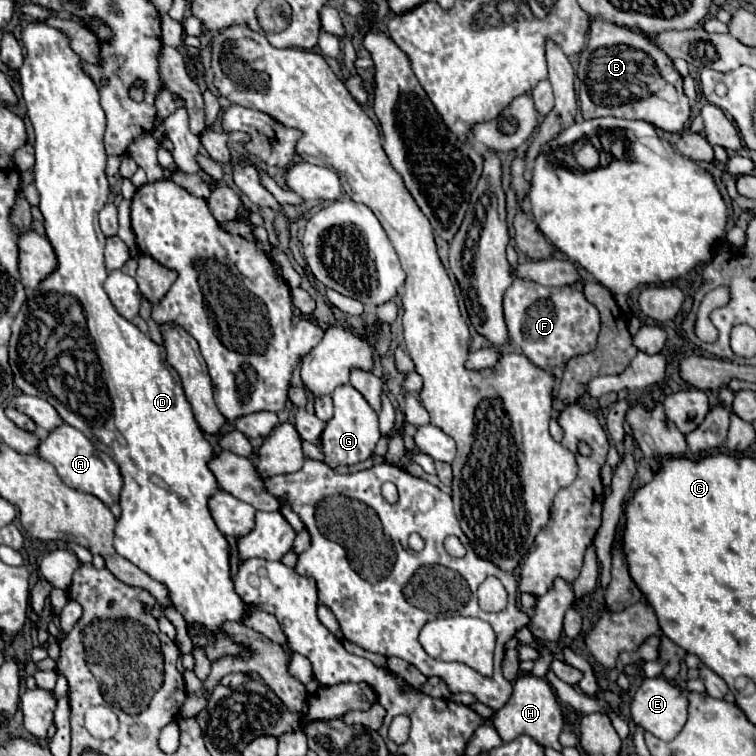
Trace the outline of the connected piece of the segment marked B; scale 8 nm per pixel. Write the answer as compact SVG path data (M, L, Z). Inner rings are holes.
M593 20L589 42L579 58L577 76L581 80L579 100L583 118L631 118L645 120L667 132L681 132L691 116L689 100L683 94L683 78L675 72L671 58L645 34L621 28L611 22ZM661 86L675 86L677 102L659 96Z

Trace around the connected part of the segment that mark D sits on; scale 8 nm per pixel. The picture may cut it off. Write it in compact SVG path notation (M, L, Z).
M29 22L23 32L21 32L21 38L23 38L23 44L27 48L27 56L25 56L25 62L23 66L19 68L19 76L21 76L21 88L23 88L23 100L25 100L25 106L27 106L27 114L29 114L29 120L35 128L35 170L33 170L33 176L35 176L35 186L39 190L39 196L41 196L41 212L43 212L43 218L45 218L45 230L47 230L47 238L51 240L53 248L55 248L55 254L57 254L57 260L59 260L59 266L57 270L45 278L35 292L29 294L27 302L21 306L15 322L13 322L13 336L11 336L11 342L9 342L9 364L13 368L13 376L15 376L15 384L29 396L39 396L43 400L47 400L57 412L59 416L63 418L65 424L77 428L79 432L83 432L101 452L109 454L117 466L121 468L121 474L123 474L123 492L121 492L121 518L117 522L117 528L115 528L115 552L127 560L131 560L137 568L141 568L143 572L147 572L153 580L161 582L167 590L169 590L169 600L171 600L171 606L185 618L187 622L187 630L191 632L193 624L197 624L203 634L197 634L197 636L191 636L193 640L193 648L201 648L207 658L211 662L219 660L221 656L239 656L243 646L233 642L229 638L229 634L221 632L221 624L223 622L243 622L243 614L245 612L253 612L255 606L247 604L233 588L233 578L231 578L231 568L229 568L229 542L227 538L219 532L217 524L213 522L211 518L211 512L209 512L209 498L213 494L217 494L221 488L213 476L213 472L209 470L209 462L215 458L215 452L213 452L213 446L205 440L205 436L201 434L199 430L199 424L195 422L193 418L193 410L191 410L191 404L187 401L185 394L183 394L183 388L181 381L177 376L175 376L175 370L171 366L167 366L165 362L165 348L155 344L147 334L143 334L133 322L129 322L127 318L123 318L111 304L107 292L103 290L103 282L107 278L107 270L105 270L105 262L103 262L103 250L105 250L105 236L101 234L101 228L99 228L99 220L97 220L97 214L99 210L107 204L107 196L109 196L109 182L107 182L107 174L105 174L105 164L107 164L107 154L105 154L105 148L103 148L103 134L105 134L105 112L99 104L99 90L95 86L95 82L89 78L89 74L85 74L83 66L81 66L81 58L77 52L73 52L71 48L71 42L67 38L67 34L59 28L53 28L45 22Z

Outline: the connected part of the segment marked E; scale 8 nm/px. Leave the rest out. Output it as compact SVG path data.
M663 676L645 678L637 694L633 696L631 720L635 726L641 726L645 732L651 732L661 740L673 740L687 722L687 706L689 706L687 696L677 686L667 682Z

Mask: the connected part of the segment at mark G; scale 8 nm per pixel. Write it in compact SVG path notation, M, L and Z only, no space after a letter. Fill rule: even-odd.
M339 386L333 394L333 406L335 406L335 416L333 420L327 422L325 432L321 436L321 448L325 454L325 462L335 468L335 466L349 466L349 464L357 464L363 462L367 458L371 458L373 448L377 444L377 440L381 438L379 434L379 426L377 426L377 412L365 402L365 398L351 386Z

